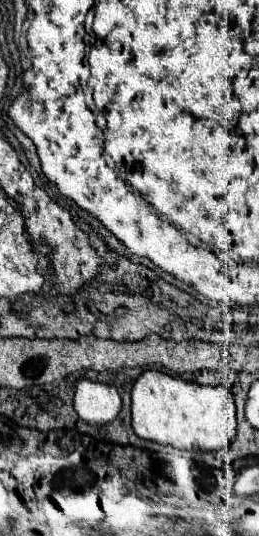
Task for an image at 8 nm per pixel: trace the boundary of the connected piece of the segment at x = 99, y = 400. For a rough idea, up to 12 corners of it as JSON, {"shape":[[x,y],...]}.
{"shape":[[82,378],[74,408],[84,422],[110,424],[122,400],[114,386]]}

